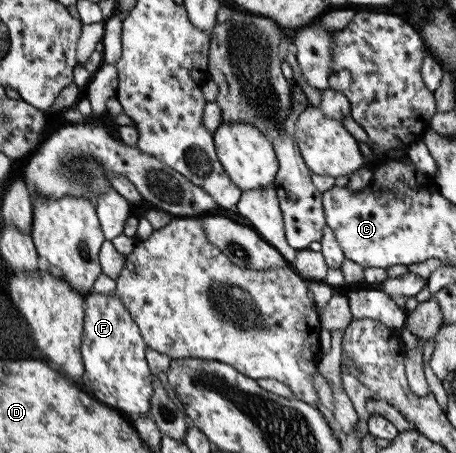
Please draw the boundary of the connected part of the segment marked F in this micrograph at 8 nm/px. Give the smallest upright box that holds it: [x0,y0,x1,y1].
[80,293,155,421]

